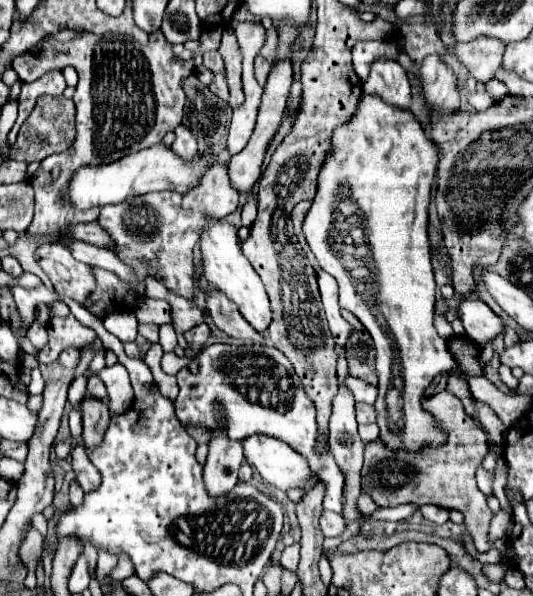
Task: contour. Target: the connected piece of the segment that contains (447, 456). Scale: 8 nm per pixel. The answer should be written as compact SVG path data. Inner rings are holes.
M440 391L424 401L424 409L432 411L438 423L448 429L450 439L442 449L426 449L426 453L394 453L388 451L382 441L372 441L364 447L364 467L362 467L362 489L368 497L374 499L380 507L394 507L400 503L416 505L438 505L444 509L458 509L464 513L466 527L474 537L478 551L490 551L496 547L504 559L510 559L508 541L500 539L494 545L488 545L488 534L493 513L487 504L487 497L476 485L476 469L488 452L488 441L484 429L466 415L458 397L448 391Z

